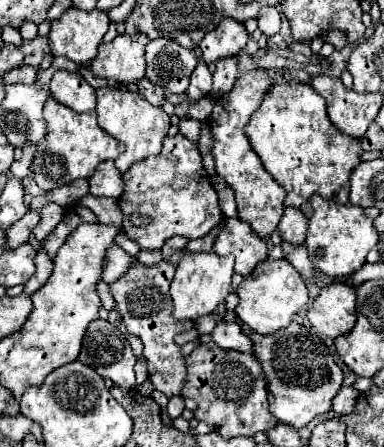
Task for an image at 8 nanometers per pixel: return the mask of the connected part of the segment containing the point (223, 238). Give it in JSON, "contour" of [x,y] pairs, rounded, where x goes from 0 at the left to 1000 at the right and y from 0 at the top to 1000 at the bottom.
{"contour":[[[594,490],[583,494],[573,521],[563,526],[557,557],[563,570],[594,570],[604,566],[615,575],[609,606],[630,620],[651,615],[656,602],[693,579],[693,544],[667,521],[656,521],[651,503],[641,503],[630,490]]]}

